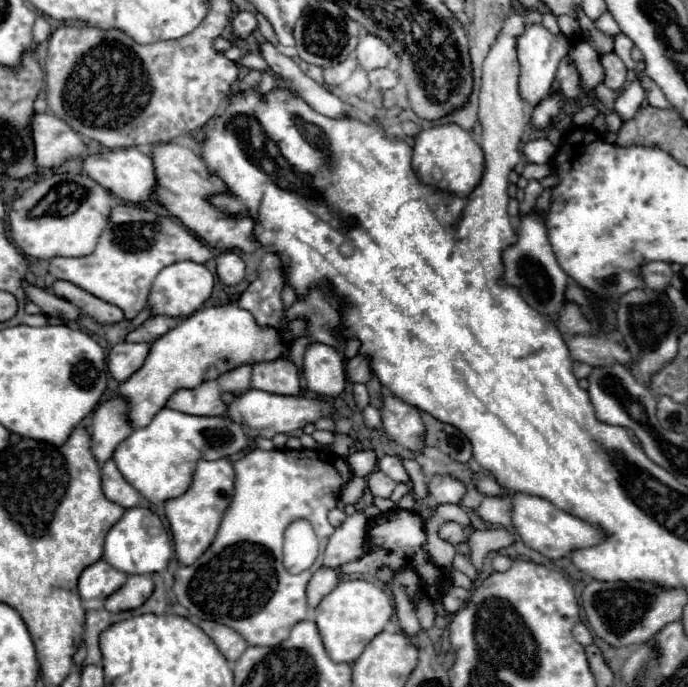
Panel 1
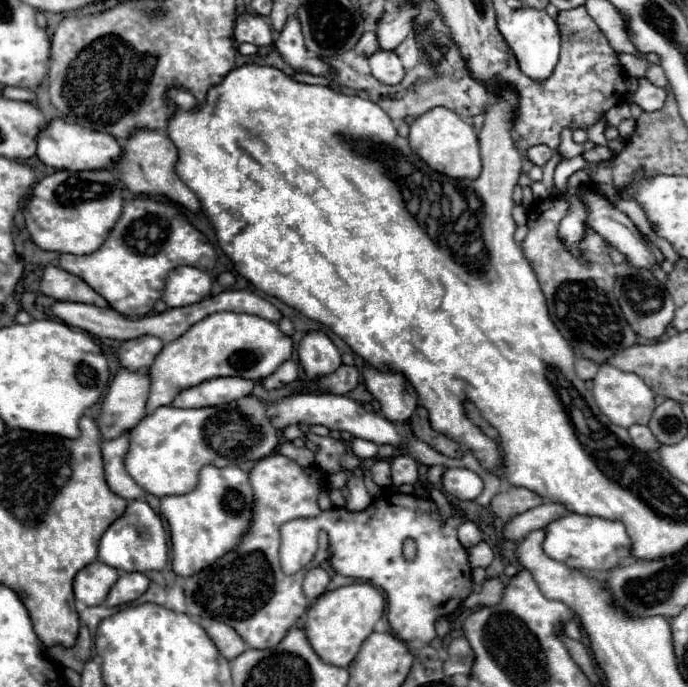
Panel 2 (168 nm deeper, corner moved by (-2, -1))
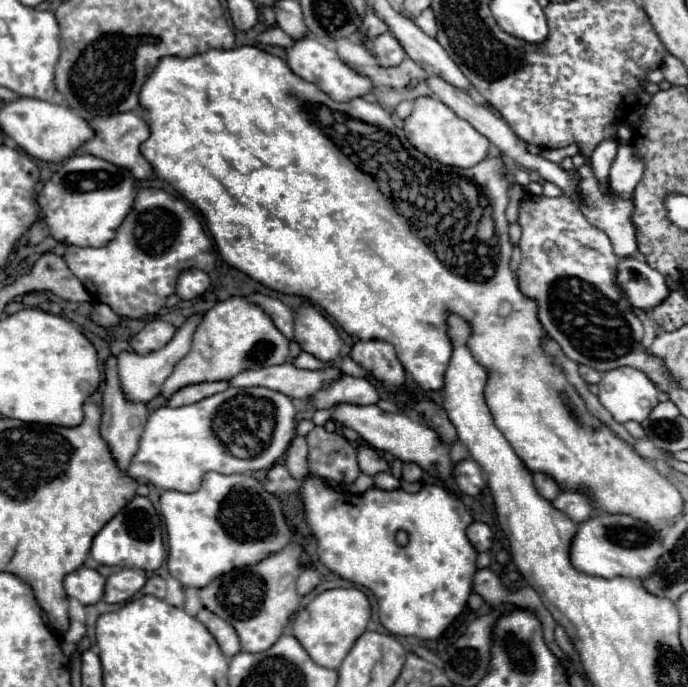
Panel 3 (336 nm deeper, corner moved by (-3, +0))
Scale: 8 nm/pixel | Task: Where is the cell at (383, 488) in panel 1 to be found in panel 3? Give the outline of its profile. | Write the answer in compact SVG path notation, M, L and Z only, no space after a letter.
M362 446L358 450L358 464L360 464L360 470L368 476L376 476L376 474L388 470L388 462L384 458L380 458L374 448L368 448L368 446Z

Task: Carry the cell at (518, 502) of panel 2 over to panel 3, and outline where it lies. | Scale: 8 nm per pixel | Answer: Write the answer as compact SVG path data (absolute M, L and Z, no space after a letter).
M534 474L532 478L534 478L534 488L536 488L536 492L538 492L542 498L554 500L554 498L560 494L560 488L558 488L558 484L556 484L552 478L548 478L548 476L544 476L544 474Z

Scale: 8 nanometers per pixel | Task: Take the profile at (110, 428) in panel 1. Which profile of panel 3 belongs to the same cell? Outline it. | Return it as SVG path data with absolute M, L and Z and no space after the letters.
M190 316L188 322L178 328L176 336L158 352L152 352L152 354L146 354L146 356L140 356L136 352L122 352L118 356L118 378L120 378L120 384L122 384L122 392L126 394L126 398L130 398L130 402L150 402L152 398L158 396L158 390L162 386L162 382L168 378L168 374L172 372L174 364L184 358L184 354L190 350L190 342L192 342L192 334L196 330L200 322L200 316Z

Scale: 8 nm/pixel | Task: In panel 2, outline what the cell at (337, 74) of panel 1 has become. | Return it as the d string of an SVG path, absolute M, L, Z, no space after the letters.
M375 31L363 33L363 37L361 37L359 43L355 45L357 55L373 55L377 49L379 49L379 45L377 45L377 35L375 35Z

